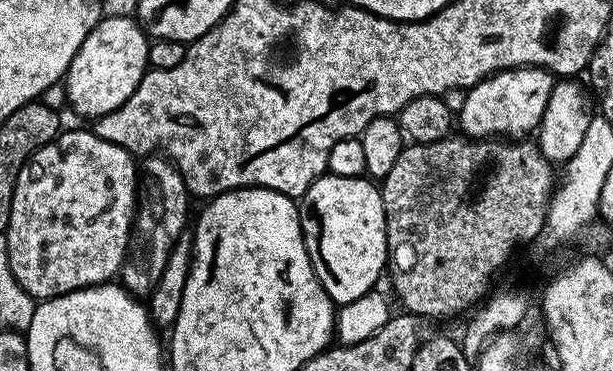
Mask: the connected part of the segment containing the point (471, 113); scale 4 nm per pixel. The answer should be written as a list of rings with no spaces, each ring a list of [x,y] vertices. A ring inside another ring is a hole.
[[[526,67],[524,69],[504,69],[501,73],[492,73],[490,77],[483,79],[478,85],[470,87],[462,96],[465,98],[461,101],[461,115],[459,111],[460,132],[464,136],[474,139],[521,139],[532,134],[543,119],[554,82],[554,74],[550,73],[548,69]]]

